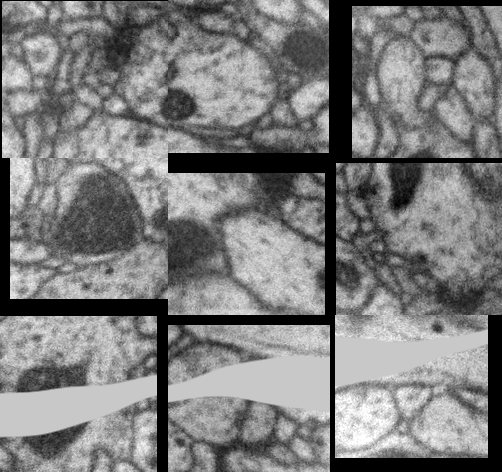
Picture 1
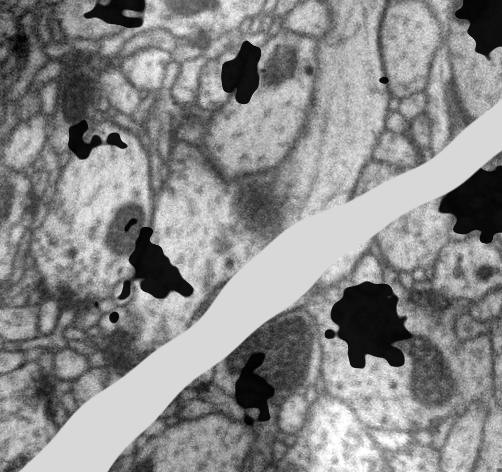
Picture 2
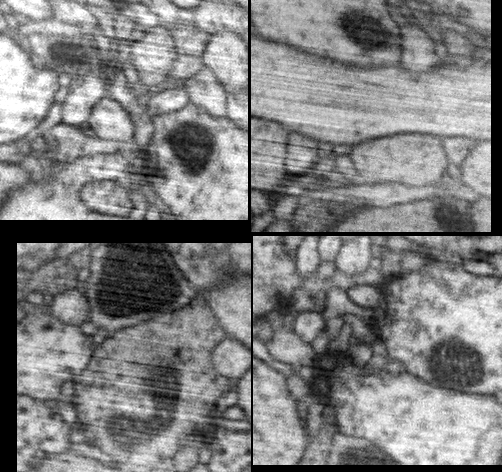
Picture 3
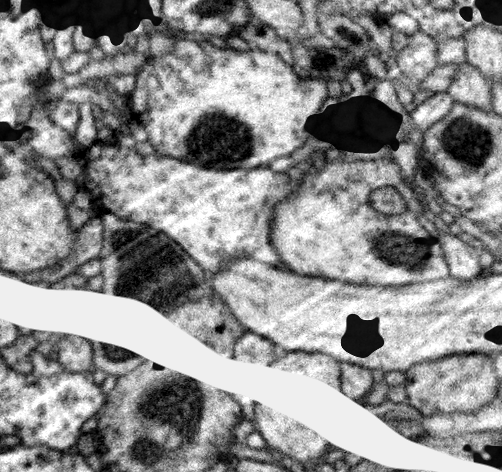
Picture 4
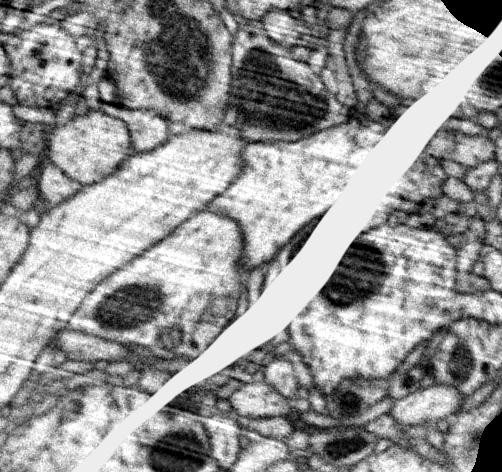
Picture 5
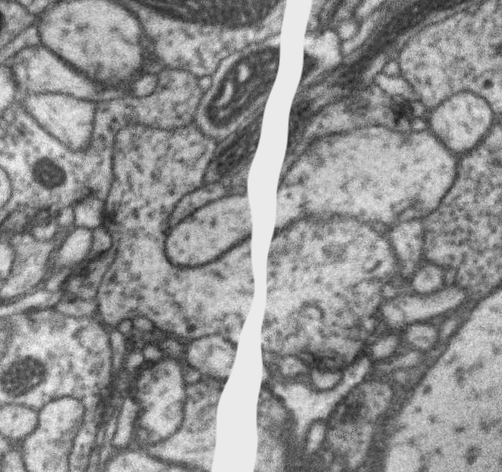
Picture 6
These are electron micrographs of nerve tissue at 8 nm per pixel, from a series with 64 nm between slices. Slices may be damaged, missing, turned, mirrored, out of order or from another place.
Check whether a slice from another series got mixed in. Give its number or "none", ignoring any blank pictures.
6

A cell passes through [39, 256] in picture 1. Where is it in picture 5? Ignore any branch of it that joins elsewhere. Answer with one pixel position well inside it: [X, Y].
[282, 30]

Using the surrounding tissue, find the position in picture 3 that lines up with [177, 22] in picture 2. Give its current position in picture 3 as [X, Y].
[163, 147]

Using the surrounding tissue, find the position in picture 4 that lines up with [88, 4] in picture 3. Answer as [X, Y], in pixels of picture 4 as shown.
[349, 14]

